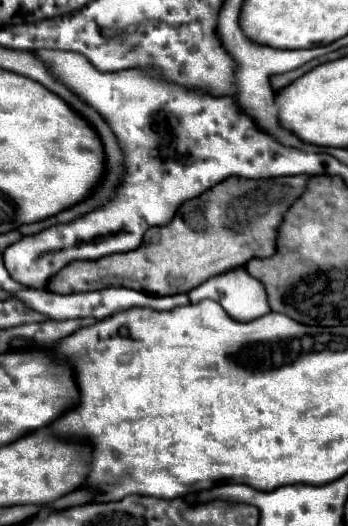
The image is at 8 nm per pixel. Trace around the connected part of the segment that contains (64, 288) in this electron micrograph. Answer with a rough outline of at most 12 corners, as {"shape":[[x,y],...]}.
{"shape":[[231,176],[47,290],[189,292],[271,256],[309,176]]}

